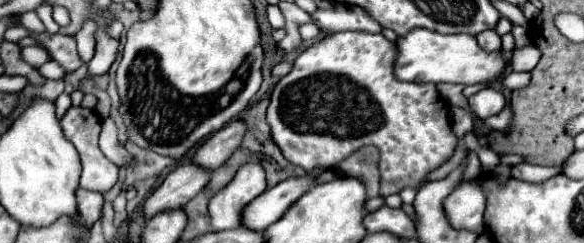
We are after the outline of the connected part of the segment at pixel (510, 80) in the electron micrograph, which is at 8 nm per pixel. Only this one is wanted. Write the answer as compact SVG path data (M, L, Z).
M511 72L503 79L504 87L515 90L526 87L530 82L531 76L529 72Z

